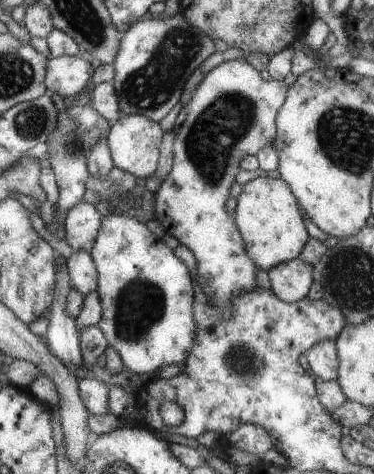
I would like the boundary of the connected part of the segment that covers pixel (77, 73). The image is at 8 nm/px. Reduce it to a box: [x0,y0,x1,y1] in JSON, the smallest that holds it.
[44,54,91,98]

